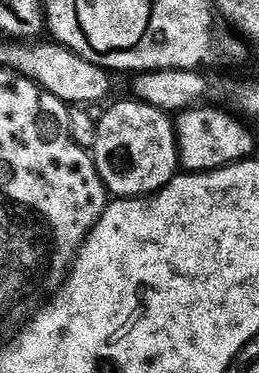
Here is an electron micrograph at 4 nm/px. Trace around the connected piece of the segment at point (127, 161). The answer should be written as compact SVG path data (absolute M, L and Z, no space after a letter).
M138 99L121 101L105 113L101 121L105 145L113 156L112 184L121 188L125 199L156 195L178 176L181 165L177 126L168 112Z

